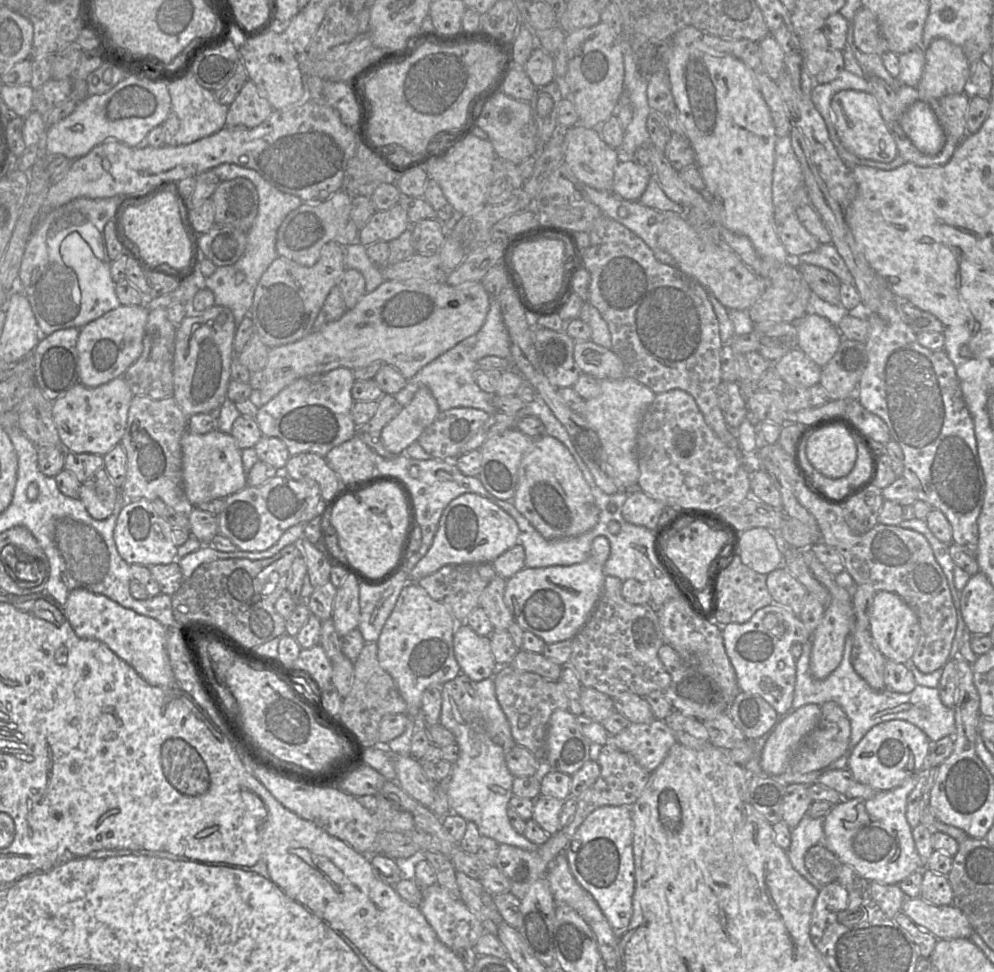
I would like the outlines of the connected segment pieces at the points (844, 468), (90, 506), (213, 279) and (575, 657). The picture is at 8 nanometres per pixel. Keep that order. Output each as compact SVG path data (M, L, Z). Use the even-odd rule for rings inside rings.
M846 425L830 426L813 433L805 442L805 453L809 463L813 468L825 477L838 479L848 475L856 462L858 448L857 444L861 439Z
M104 468L81 483L78 499L97 520L110 517L116 506L122 506L120 488L113 484Z
M225 163L209 171L217 175L221 182L238 177L249 179L255 185L259 197L258 212L247 232L246 247L242 256L233 265L217 267L211 276L205 278L205 286L214 294L215 305L229 308L238 325L249 312L261 276L270 264L279 257L276 251L276 235L279 226L284 218L301 206L304 201L297 196L280 191L253 169Z
M606 576L601 596L587 622L573 637L572 653L567 666L574 669L582 687L594 688L610 697L620 693L633 693L646 697L653 691L664 691L670 683L670 675L661 662L658 652L666 643L662 634L659 614L650 605L628 603L622 596L623 582Z

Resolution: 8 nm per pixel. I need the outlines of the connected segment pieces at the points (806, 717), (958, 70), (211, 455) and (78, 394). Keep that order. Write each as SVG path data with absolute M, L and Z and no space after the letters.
M808 704L780 720L769 732L758 754L758 764L769 776L789 771L791 758L800 742L817 726L821 706Z
M936 38L932 40L929 45L923 48L925 56L925 66L922 77L916 86L920 94L923 96L922 100L935 100L947 95L963 93L970 87L970 72L971 65L965 57L962 49L944 38Z
M189 429L181 439L182 483L187 499L194 506L213 498L226 498L247 486L242 449L230 433L213 430L197 434Z
M120 377L95 387L80 384L52 401L52 417L63 448L73 453L106 455L120 444L134 396Z

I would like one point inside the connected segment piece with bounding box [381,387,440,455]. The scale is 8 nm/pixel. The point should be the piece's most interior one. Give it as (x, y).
(405, 429)

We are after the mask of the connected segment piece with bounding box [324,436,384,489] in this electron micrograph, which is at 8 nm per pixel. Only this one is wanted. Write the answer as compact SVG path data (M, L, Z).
M357 436L330 450L326 462L349 489L361 488L381 477L377 459L381 457Z

